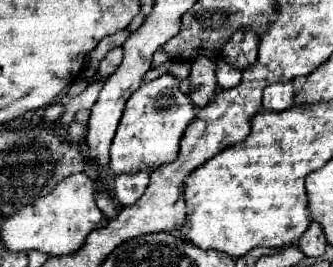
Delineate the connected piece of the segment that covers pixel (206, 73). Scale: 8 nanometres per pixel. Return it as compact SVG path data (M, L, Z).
M197 57L191 63L191 101L197 107L205 107L207 101L215 95L217 87L217 59Z

